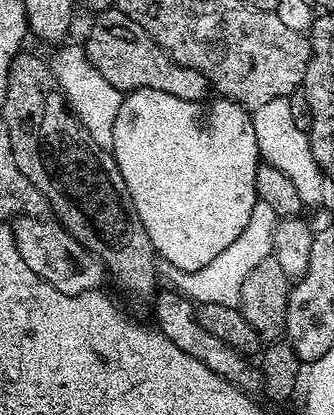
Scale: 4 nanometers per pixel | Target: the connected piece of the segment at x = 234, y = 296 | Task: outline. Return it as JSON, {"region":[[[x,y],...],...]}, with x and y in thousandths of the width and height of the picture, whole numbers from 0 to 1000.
{"region":[[[772,480],[751,504],[751,533],[740,533],[740,552],[728,552],[728,561],[716,561],[716,571],[704,571],[704,581],[692,581],[692,590],[668,600],[668,610],[656,610],[656,619],[641,619],[593,653],[509,651],[506,672],[521,682],[509,684],[581,733],[629,730],[719,742],[731,672],[746,665],[751,648],[763,648],[763,639],[817,612],[817,564],[832,535],[823,506],[811,504],[793,482]]]}

